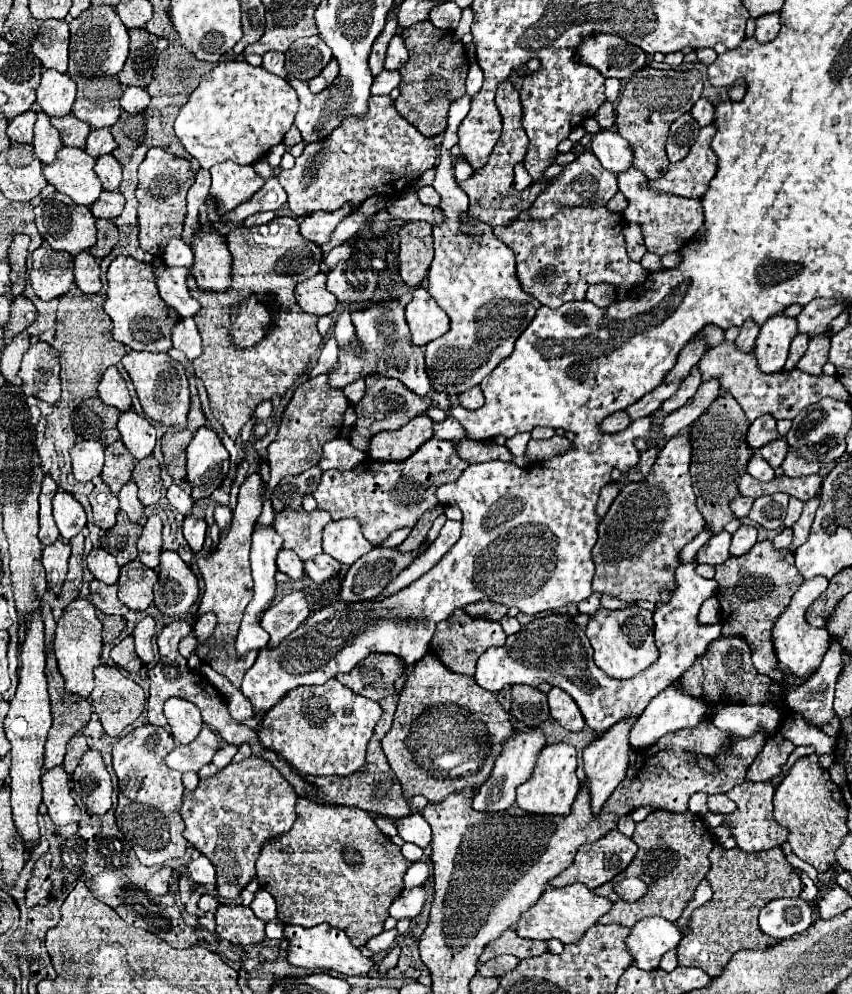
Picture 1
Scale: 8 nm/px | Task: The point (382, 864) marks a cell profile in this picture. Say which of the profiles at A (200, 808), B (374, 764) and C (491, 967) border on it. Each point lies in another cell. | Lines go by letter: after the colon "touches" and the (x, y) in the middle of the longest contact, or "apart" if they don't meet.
A: touches (276, 838)
B: touches (342, 805)
C: apart

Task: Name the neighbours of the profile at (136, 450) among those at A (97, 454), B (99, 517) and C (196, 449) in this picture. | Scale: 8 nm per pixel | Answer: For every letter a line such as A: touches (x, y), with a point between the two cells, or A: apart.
A: apart
B: apart
C: apart

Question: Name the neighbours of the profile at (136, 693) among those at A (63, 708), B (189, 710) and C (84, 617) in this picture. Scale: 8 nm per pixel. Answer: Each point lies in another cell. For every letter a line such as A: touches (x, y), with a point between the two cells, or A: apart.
A: touches (92, 707)
B: apart
C: touches (94, 680)

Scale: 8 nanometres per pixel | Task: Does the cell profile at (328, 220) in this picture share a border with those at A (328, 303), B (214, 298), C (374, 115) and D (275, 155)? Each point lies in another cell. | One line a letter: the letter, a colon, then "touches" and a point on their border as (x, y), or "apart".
A: apart
B: touches (306, 237)
C: touches (327, 211)
D: apart

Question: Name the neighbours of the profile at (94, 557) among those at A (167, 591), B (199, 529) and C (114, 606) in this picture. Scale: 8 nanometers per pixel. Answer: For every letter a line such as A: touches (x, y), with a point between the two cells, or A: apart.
A: apart
B: apart
C: touches (105, 583)

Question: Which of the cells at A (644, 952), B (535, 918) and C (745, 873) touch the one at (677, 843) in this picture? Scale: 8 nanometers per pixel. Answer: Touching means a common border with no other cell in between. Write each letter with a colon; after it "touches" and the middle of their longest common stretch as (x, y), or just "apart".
A: touches (655, 916)
B: touches (607, 899)
C: touches (709, 860)

